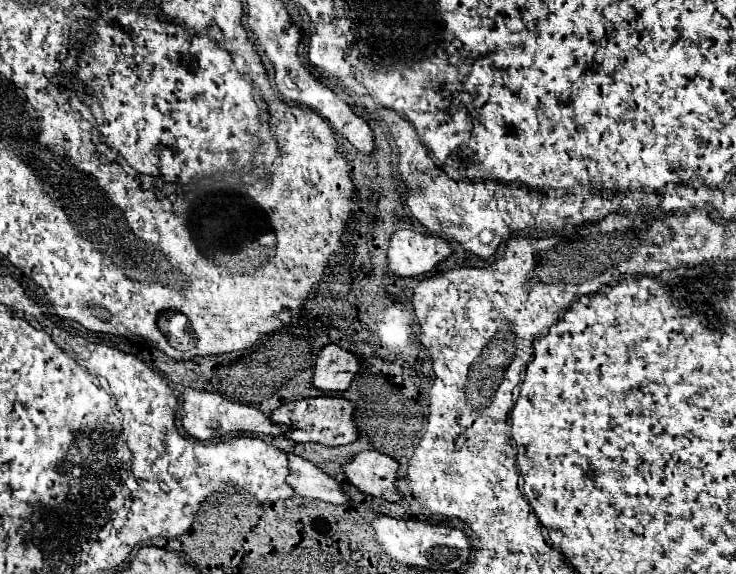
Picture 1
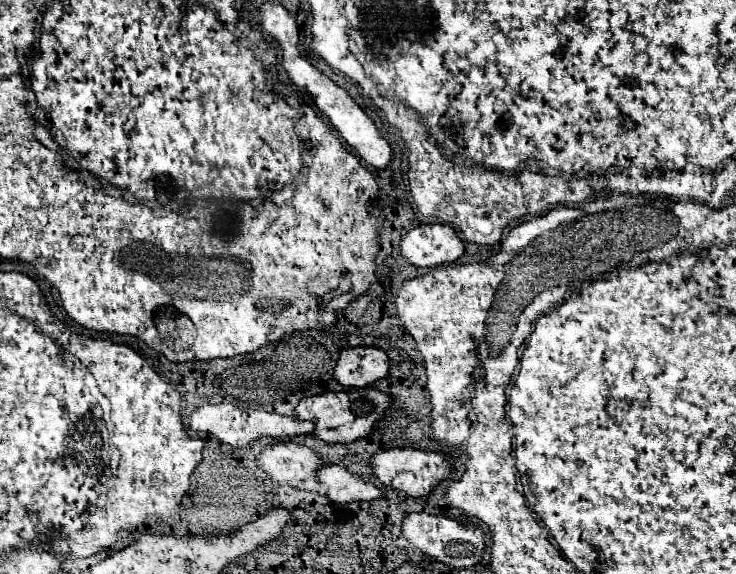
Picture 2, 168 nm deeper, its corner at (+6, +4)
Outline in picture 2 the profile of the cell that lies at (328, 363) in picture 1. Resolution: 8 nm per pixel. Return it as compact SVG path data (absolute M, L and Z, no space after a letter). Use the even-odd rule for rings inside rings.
M359 346L341 350L335 378L347 388L363 388L385 378L389 374L391 360L377 346Z

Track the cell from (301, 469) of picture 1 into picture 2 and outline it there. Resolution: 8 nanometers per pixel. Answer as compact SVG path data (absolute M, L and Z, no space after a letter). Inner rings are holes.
M325 466L317 478L329 486L327 496L331 502L355 502L355 500L377 500L383 498L383 492L361 476L349 472L341 466Z

